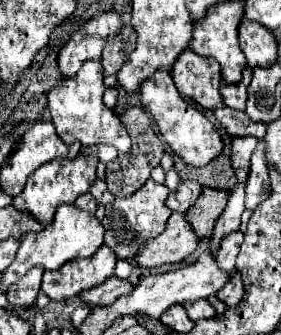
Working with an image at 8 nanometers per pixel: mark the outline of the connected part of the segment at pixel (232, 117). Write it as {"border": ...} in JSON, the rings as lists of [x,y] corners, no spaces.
{"border":[[[221,107],[221,109],[215,109],[215,117],[231,137],[251,135],[251,137],[263,139],[263,135],[265,135],[265,125],[247,119],[245,111],[235,111],[231,107]]]}

